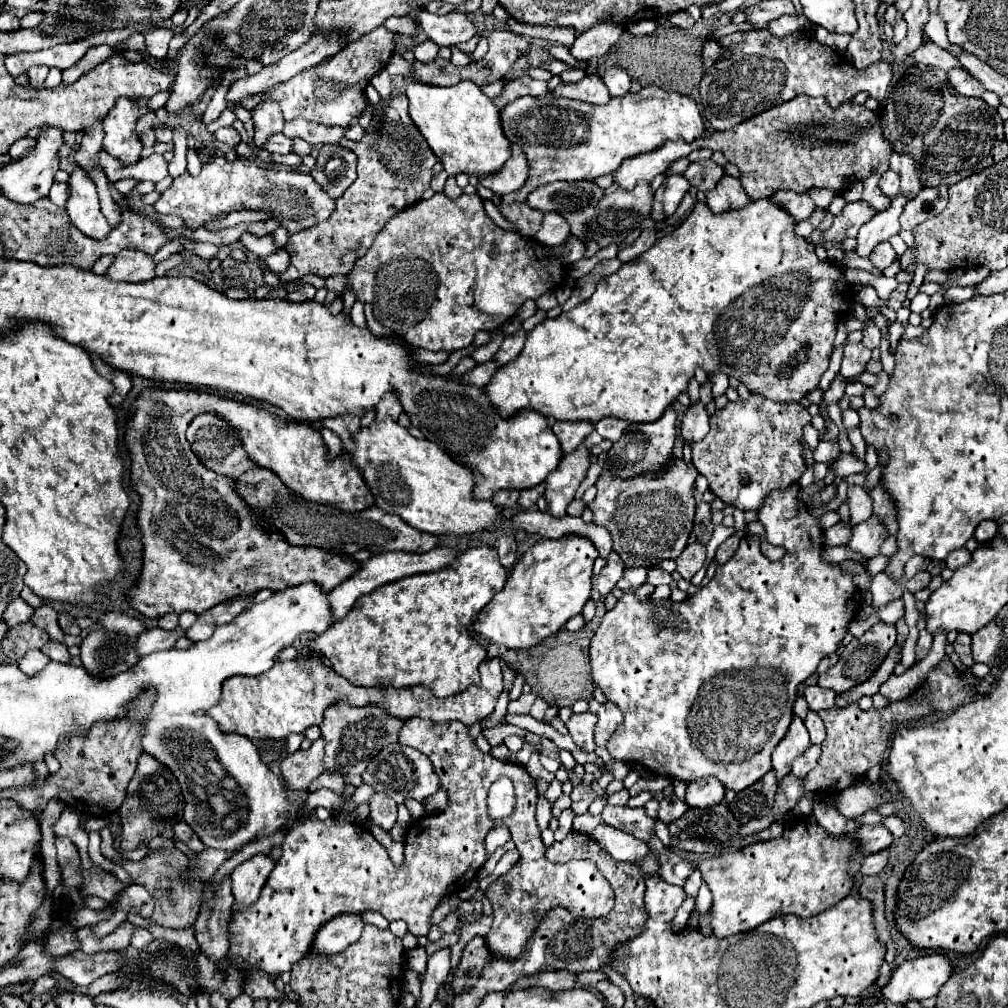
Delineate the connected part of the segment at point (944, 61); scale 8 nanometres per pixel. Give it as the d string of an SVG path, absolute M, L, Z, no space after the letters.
M927 43L921 45L915 53L913 59L923 63L923 65L931 65L931 67L939 67L943 71L951 71L955 67L961 67L961 63L957 63L957 57L951 55L947 49L935 45L935 43Z

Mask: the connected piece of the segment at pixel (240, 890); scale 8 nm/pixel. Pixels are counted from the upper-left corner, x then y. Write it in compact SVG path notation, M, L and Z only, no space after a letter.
M259 853L247 861L243 861L233 873L233 895L235 895L235 903L233 903L233 911L237 909L245 909L247 905L255 903L259 899L261 887L267 881L267 875L271 875L275 867L275 861L269 859L269 855Z

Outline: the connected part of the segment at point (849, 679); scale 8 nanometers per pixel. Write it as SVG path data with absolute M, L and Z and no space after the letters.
M881 621L875 623L861 637L857 637L849 645L845 645L845 649L843 649L837 665L833 665L825 675L819 677L819 687L827 687L827 689L833 689L835 693L843 693L843 691L849 691L851 687L863 683L883 663L883 659L887 657L887 651L895 645L895 639L897 639L895 625L887 625L887 623L881 623Z

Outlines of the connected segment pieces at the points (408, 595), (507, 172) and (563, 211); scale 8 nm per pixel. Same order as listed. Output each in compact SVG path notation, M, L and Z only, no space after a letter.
M477 547L463 551L457 557L457 563L445 567L437 573L411 575L393 583L387 583L363 597L357 599L349 615L329 627L323 635L311 645L313 653L327 657L333 665L333 671L361 687L413 687L425 685L433 691L435 697L451 697L465 691L469 685L479 679L479 663L487 657L483 645L473 639L471 623L477 613L493 599L497 591L505 585L507 571L499 563L497 551L493 547Z
M511 147L513 155L511 159L493 175L489 177L481 177L481 185L489 187L491 191L499 193L499 195L509 195L519 191L525 185L525 179L529 177L529 161L525 159L525 151L521 151L521 147Z
M577 181L577 183L549 183L537 187L527 203L533 209L543 213L559 213L571 225L571 233L583 239L585 223L593 219L593 211L597 201L603 197L603 189L599 189L593 181Z

